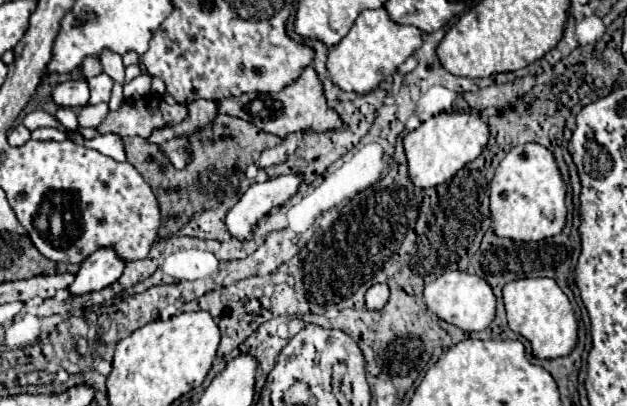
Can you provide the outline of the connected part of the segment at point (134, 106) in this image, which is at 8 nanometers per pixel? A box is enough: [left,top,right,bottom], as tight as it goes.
[97,96,187,138]

